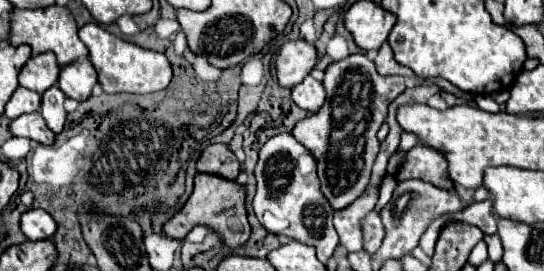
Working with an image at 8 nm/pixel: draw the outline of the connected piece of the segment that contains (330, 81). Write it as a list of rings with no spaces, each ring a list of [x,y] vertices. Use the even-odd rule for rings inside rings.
[[[354,53],[342,61],[330,63],[322,83],[328,95],[326,103],[318,113],[298,121],[292,135],[314,155],[322,193],[334,209],[344,209],[368,187],[372,165],[380,147],[376,133],[386,119],[388,105],[406,89],[406,83],[404,77],[382,77],[376,71],[374,61],[370,61],[364,53]],[[332,99],[338,99],[340,103],[332,103]]]

